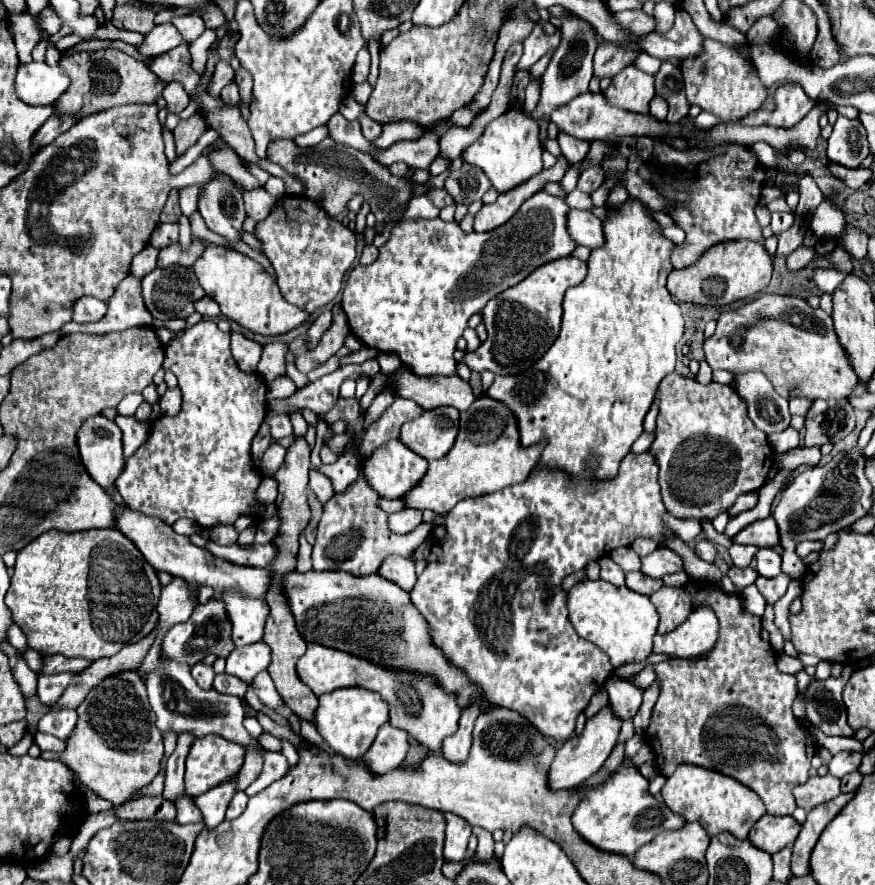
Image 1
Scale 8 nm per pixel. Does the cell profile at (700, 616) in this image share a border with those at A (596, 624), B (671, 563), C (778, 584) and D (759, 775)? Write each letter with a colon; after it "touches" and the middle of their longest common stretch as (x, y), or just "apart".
A: touches (652, 642)
B: apart
C: apart
D: touches (684, 621)

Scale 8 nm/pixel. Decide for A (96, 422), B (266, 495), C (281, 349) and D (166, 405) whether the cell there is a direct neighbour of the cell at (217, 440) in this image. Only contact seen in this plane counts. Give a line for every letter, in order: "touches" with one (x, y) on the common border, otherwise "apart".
A: touches (120, 473)
B: touches (255, 492)
C: touches (261, 378)
D: touches (181, 404)

